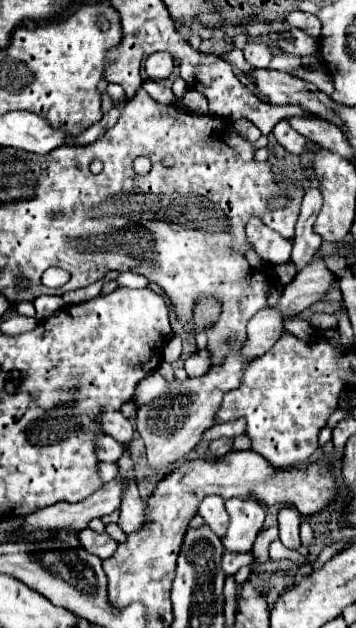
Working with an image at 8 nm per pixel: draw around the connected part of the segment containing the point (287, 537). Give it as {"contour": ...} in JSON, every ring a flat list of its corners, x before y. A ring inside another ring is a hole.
{"contour":[[282,507,278,513,278,527,282,529,282,545,288,549,298,549,300,547,300,513,296,507]]}

